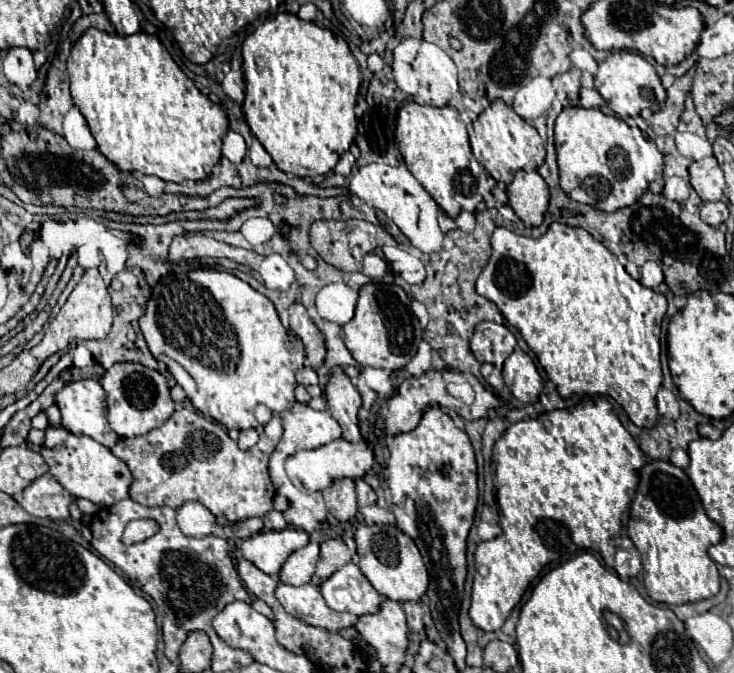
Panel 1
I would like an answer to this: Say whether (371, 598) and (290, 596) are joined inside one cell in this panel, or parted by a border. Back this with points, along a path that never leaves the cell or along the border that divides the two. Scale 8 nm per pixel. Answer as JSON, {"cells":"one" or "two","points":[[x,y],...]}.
{"cells":"two","points":[[319,586],[320,593],[324,596],[330,609],[352,613],[352,615],[356,615],[359,618]]}

